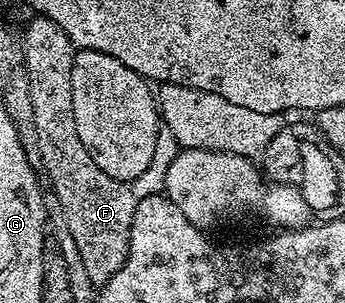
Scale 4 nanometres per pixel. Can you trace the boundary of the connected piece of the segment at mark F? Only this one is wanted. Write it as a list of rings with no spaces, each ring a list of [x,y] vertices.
[[[31,16],[26,30],[20,33],[22,66],[28,75],[28,95],[32,95],[32,123],[36,123],[36,143],[40,143],[40,159],[48,171],[52,196],[60,203],[68,231],[80,250],[84,271],[96,287],[104,286],[128,259],[128,243],[132,231],[132,215],[136,193],[125,181],[108,175],[92,159],[88,147],[80,143],[76,131],[76,115],[72,103],[72,71],[76,47],[72,39],[52,19]]]

